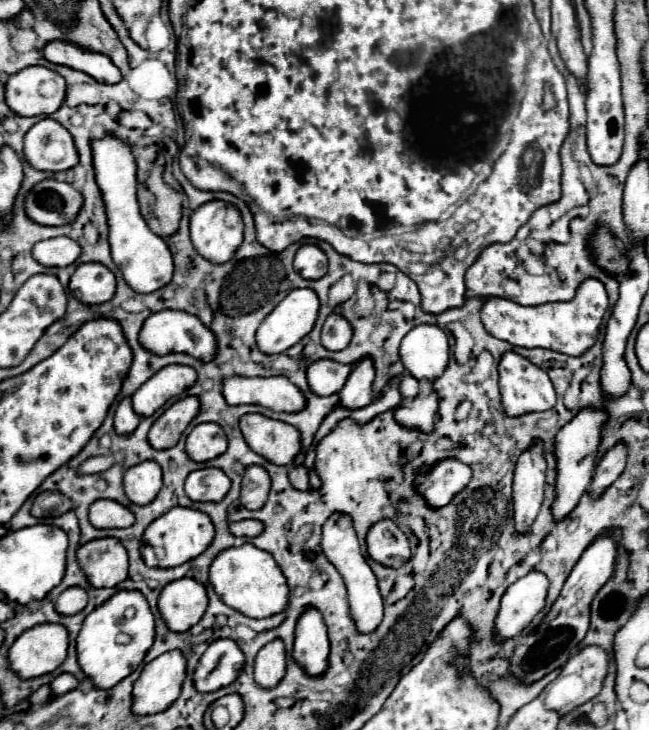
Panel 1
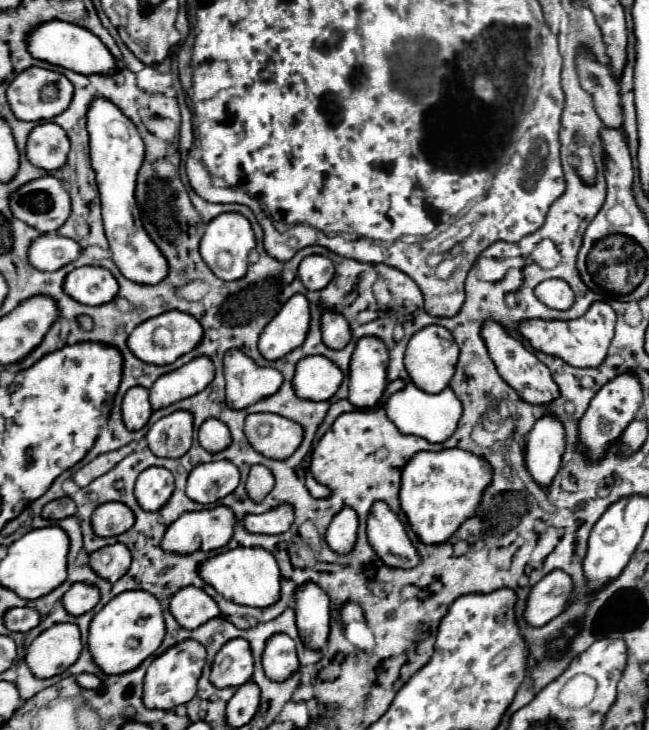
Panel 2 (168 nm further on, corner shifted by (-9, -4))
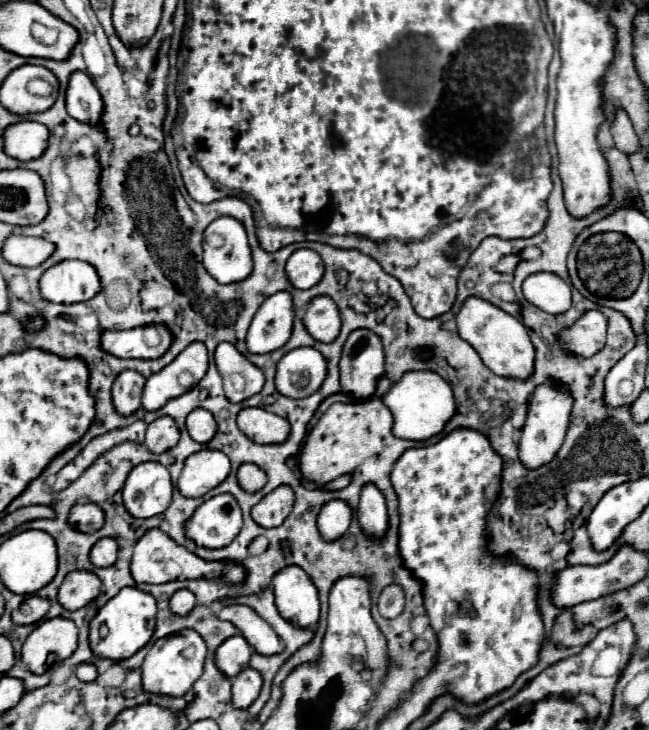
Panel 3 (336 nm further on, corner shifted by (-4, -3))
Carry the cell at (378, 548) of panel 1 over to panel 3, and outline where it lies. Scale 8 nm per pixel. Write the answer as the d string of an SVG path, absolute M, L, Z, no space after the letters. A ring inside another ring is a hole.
M367 484L361 490L361 500L357 508L357 520L361 530L373 538L373 540L383 540L389 528L389 516L387 516L387 506L383 494L377 490L377 486Z

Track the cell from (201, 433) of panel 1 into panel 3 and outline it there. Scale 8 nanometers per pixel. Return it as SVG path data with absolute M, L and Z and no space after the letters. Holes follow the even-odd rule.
M197 408L187 416L187 430L195 442L209 444L217 434L217 422L211 412Z

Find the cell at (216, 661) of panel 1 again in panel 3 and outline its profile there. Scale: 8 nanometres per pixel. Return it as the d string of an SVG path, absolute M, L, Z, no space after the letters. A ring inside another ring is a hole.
M235 634L227 638L215 652L215 666L227 676L235 678L241 670L247 668L253 648L247 644L247 640L241 634Z

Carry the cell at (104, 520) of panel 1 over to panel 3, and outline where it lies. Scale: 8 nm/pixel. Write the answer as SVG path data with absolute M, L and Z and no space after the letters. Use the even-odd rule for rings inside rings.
M89 502L89 504L75 504L71 508L69 522L79 532L93 534L99 528L103 528L103 524L105 524L105 512L97 504L93 504L93 502Z

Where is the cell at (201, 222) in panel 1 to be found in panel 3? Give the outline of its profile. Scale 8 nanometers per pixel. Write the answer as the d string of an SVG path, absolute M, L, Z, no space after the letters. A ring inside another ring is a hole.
M221 216L217 220L213 220L204 231L203 239L203 266L205 270L219 284L233 284L233 282L241 282L245 280L251 270L253 270L253 262L251 262L251 248L247 242L247 234L245 234L245 226L231 218L231 216Z

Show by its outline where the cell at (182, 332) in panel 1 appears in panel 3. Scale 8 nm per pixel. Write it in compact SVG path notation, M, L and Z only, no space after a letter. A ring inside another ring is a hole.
M165 324L137 326L131 330L105 332L101 346L105 352L117 358L139 358L153 360L161 358L173 344L173 332Z

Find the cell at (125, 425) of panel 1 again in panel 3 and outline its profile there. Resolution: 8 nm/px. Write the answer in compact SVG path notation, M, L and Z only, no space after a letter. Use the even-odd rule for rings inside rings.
M125 370L117 376L113 384L113 406L121 416L131 416L141 408L143 386L145 378L141 378L141 374L133 370Z

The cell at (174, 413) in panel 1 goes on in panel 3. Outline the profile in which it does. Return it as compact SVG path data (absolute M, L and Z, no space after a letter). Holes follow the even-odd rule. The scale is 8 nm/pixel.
M161 416L157 420L153 420L147 426L145 432L145 446L153 452L153 454L161 454L167 452L171 448L175 448L179 442L179 428L177 422L171 416Z

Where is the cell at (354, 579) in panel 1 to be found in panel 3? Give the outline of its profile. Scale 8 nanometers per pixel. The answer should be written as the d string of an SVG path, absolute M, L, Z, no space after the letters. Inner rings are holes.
M343 500L327 502L321 508L321 514L317 516L317 526L319 526L321 536L327 542L341 538L347 532L349 524L351 524L351 516L353 516L353 512Z

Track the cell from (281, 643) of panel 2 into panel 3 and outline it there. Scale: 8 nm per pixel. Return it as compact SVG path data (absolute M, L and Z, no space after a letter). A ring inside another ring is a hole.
M227 606L219 612L221 620L229 620L233 622L239 632L243 634L243 638L255 648L255 652L259 652L261 656L273 656L283 652L283 642L281 638L275 634L275 630L263 620L259 618L251 608L247 606Z

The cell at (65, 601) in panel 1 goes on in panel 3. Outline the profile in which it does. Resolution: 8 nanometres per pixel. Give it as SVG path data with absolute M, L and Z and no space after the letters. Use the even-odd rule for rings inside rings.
M75 570L65 576L57 600L65 610L79 610L93 602L99 596L99 590L101 580L93 572Z

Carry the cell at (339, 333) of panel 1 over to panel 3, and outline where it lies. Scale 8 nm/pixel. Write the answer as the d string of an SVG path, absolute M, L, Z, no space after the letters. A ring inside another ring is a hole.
M317 296L305 310L303 324L319 342L333 342L341 332L341 318L335 302L329 296Z

